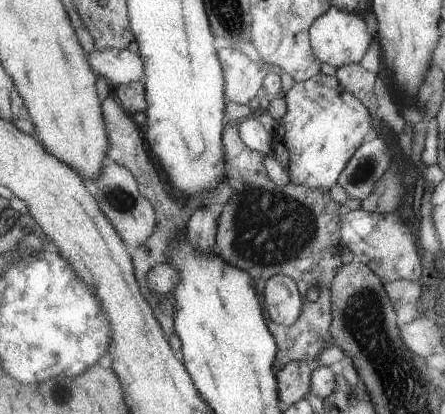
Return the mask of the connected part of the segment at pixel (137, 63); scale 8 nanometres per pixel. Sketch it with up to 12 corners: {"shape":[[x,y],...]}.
{"shape":[[105,49],[89,54],[91,68],[115,86],[145,76],[143,57]]}

